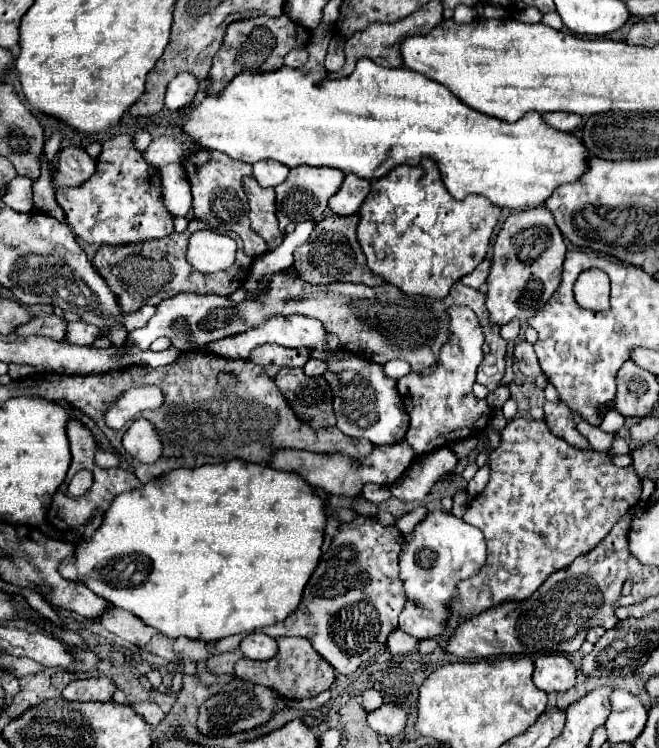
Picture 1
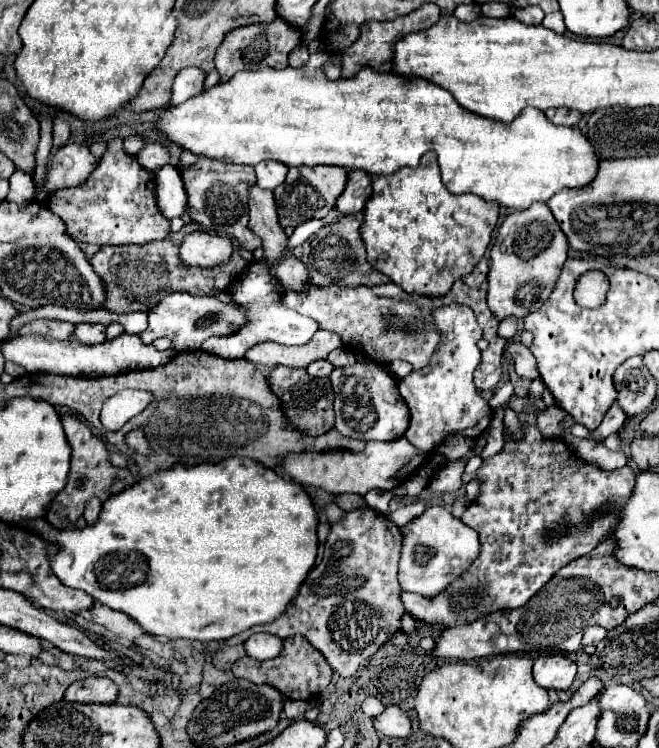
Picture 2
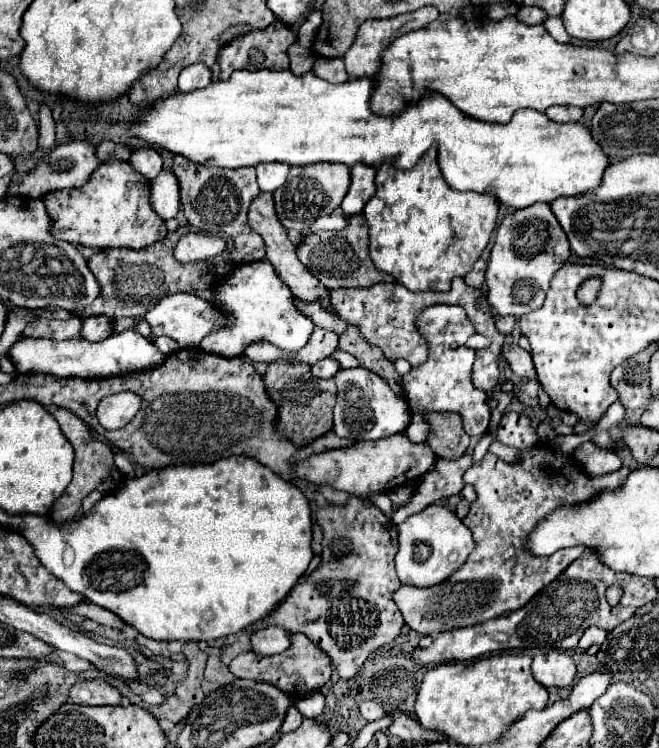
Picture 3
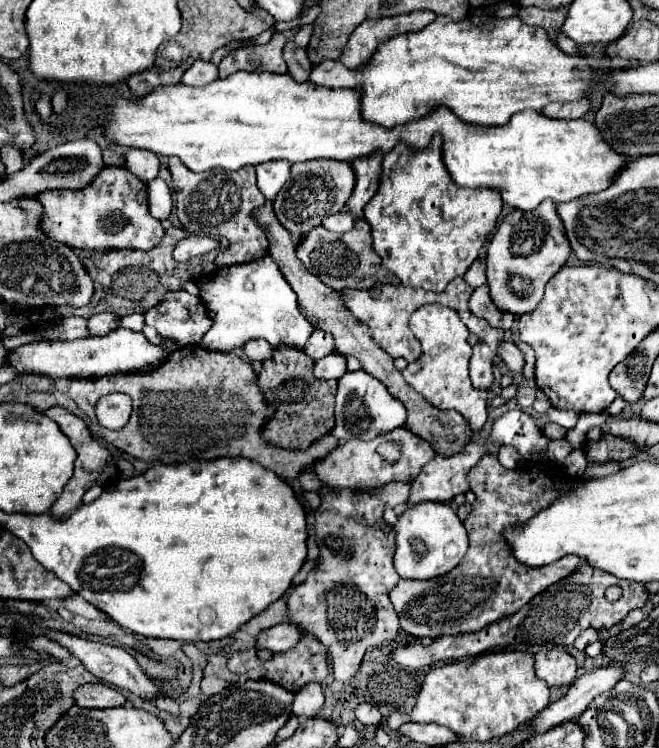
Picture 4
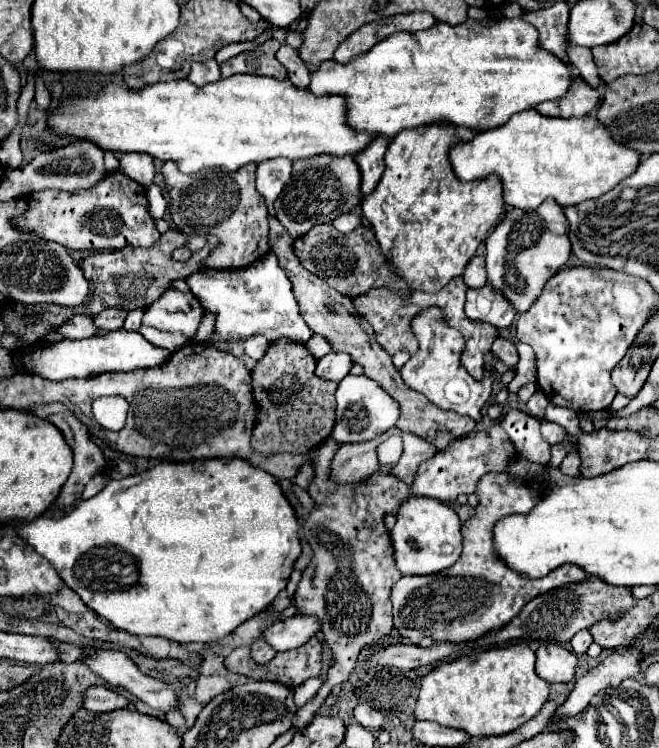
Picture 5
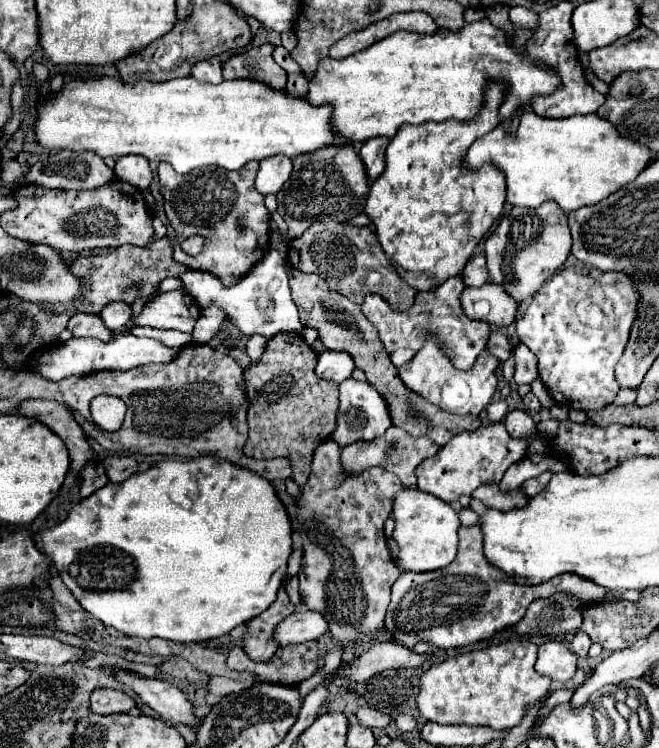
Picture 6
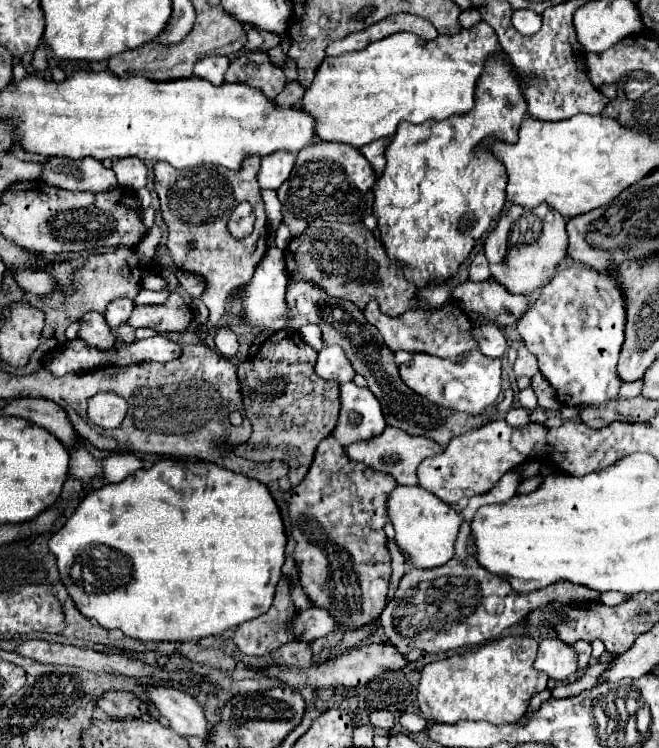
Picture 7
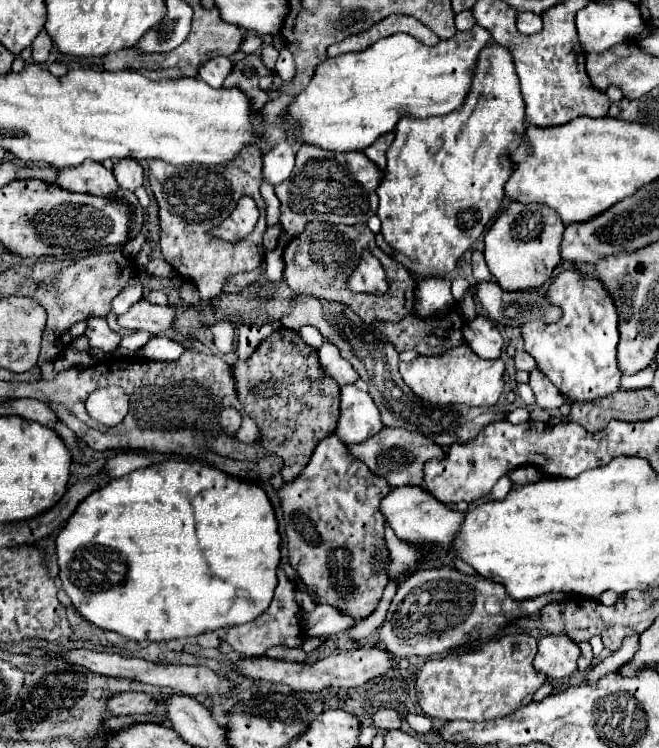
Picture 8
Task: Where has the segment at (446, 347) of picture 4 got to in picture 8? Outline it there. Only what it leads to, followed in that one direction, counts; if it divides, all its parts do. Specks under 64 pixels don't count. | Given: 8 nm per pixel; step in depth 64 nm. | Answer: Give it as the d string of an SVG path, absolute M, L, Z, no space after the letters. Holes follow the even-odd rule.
M468 346L452 348L444 358L416 356L412 362L400 364L404 382L426 402L432 404L466 404L466 406L494 406L504 390L504 362L484 360Z

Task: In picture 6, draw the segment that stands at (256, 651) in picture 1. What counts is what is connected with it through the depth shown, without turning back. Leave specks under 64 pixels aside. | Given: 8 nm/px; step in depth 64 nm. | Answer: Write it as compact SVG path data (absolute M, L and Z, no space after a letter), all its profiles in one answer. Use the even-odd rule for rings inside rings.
M294 612L286 620L282 620L274 630L274 642L278 646L288 644L304 644L310 640L318 640L328 630L324 616L318 612Z

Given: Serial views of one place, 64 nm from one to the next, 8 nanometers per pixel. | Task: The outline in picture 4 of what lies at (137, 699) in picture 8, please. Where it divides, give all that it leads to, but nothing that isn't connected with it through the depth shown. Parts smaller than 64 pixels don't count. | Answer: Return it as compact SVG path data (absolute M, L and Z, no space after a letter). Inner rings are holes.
M106 682L78 686L74 690L74 700L82 708L114 708L126 702L126 698Z

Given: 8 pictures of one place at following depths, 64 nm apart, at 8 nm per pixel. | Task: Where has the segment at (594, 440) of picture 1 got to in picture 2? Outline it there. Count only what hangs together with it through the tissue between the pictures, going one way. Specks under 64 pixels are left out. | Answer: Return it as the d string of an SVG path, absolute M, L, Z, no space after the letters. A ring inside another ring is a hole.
M572 424L568 430L570 430L574 436L578 436L578 438L590 438L590 440L592 440L592 442L596 442L596 444L602 444L602 440L604 440L604 438L594 436L594 432L592 432L592 430L588 430L584 424Z

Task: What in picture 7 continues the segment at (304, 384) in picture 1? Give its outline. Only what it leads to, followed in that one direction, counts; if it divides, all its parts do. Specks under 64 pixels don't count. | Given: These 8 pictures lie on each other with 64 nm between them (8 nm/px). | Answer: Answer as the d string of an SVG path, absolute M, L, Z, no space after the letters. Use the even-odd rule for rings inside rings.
M284 328L280 332L274 332L268 336L268 340L262 344L260 352L256 356L250 356L238 366L238 378L242 382L242 398L244 398L244 410L246 418L252 424L252 436L246 444L238 446L238 454L242 458L254 460L254 462L270 462L270 460L282 460L290 468L290 482L292 486L300 484L304 476L308 474L308 468L312 464L316 446L328 438L338 422L338 410L340 410L340 400L338 400L338 384L324 380L316 376L314 364L316 364L318 352L310 348L298 330L294 328Z

